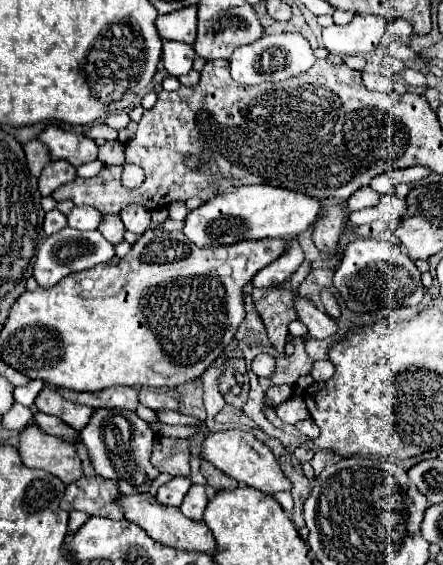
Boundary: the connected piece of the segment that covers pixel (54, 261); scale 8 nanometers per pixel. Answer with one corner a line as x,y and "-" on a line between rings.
65,228
65,230
59,230
57,234
53,236
47,236
43,246
39,248
39,254
37,254
37,262
35,262
35,268
33,268
33,276
37,280
39,286
43,288
49,288
49,286
55,286
61,278
73,274
73,272
81,272
81,270
89,270
97,264
103,264
103,262
111,262
115,258
115,246
111,242
107,242
99,230
89,230
89,232
83,232
83,230
75,230
75,228

